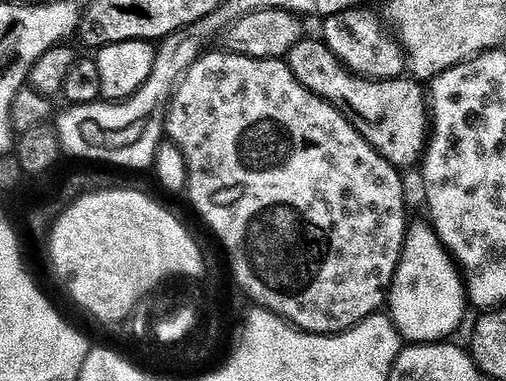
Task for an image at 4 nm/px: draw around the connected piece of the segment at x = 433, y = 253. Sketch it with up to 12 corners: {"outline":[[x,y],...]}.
{"outline":[[427,223],[409,227],[387,315],[405,341],[449,339],[464,277]]}

